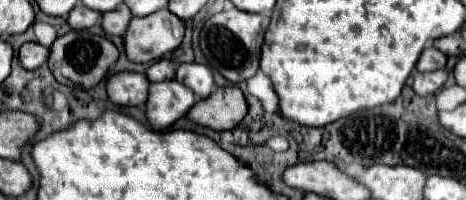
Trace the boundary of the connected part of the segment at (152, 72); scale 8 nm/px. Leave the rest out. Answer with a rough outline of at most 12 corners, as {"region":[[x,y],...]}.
{"region":[[160,59],[148,67],[150,83],[172,79],[176,73],[170,59]]}

